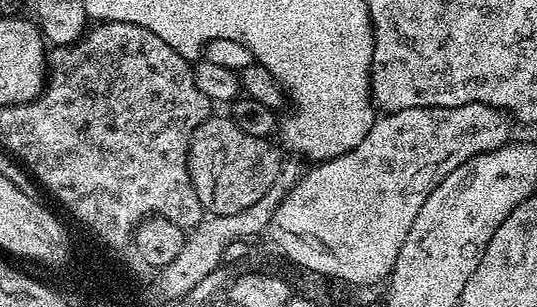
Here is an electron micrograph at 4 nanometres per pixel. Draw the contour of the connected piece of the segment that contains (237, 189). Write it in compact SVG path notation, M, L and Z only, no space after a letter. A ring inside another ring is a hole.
M212 117L193 133L191 144L187 150L187 168L191 174L191 184L197 193L199 203L204 212L210 214L233 214L239 213L241 209L249 208L255 201L265 197L266 190L277 178L281 155L275 152L274 142L262 139L261 137L249 137L237 125L231 122L230 118Z

